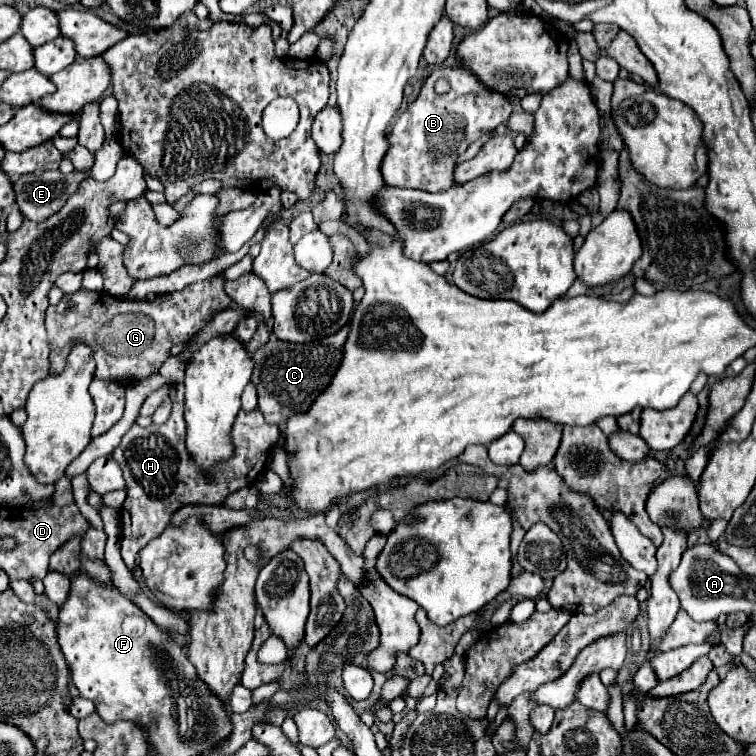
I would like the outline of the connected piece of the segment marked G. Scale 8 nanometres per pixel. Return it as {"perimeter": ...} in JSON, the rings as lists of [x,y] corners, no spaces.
{"perimeter":[[[208,278],[204,282],[196,282],[186,286],[180,292],[162,294],[154,300],[128,300],[128,298],[116,298],[106,292],[88,292],[78,290],[76,294],[66,294],[60,304],[48,306],[46,310],[46,330],[50,340],[50,374],[60,374],[66,368],[66,356],[72,352],[74,342],[84,342],[94,350],[96,360],[96,372],[94,378],[102,380],[116,380],[116,382],[142,382],[156,374],[160,366],[166,362],[168,352],[174,344],[184,344],[188,338],[192,338],[206,322],[210,322],[210,316],[214,312],[220,312],[222,308],[232,306],[230,298],[222,290],[224,278]]]}

